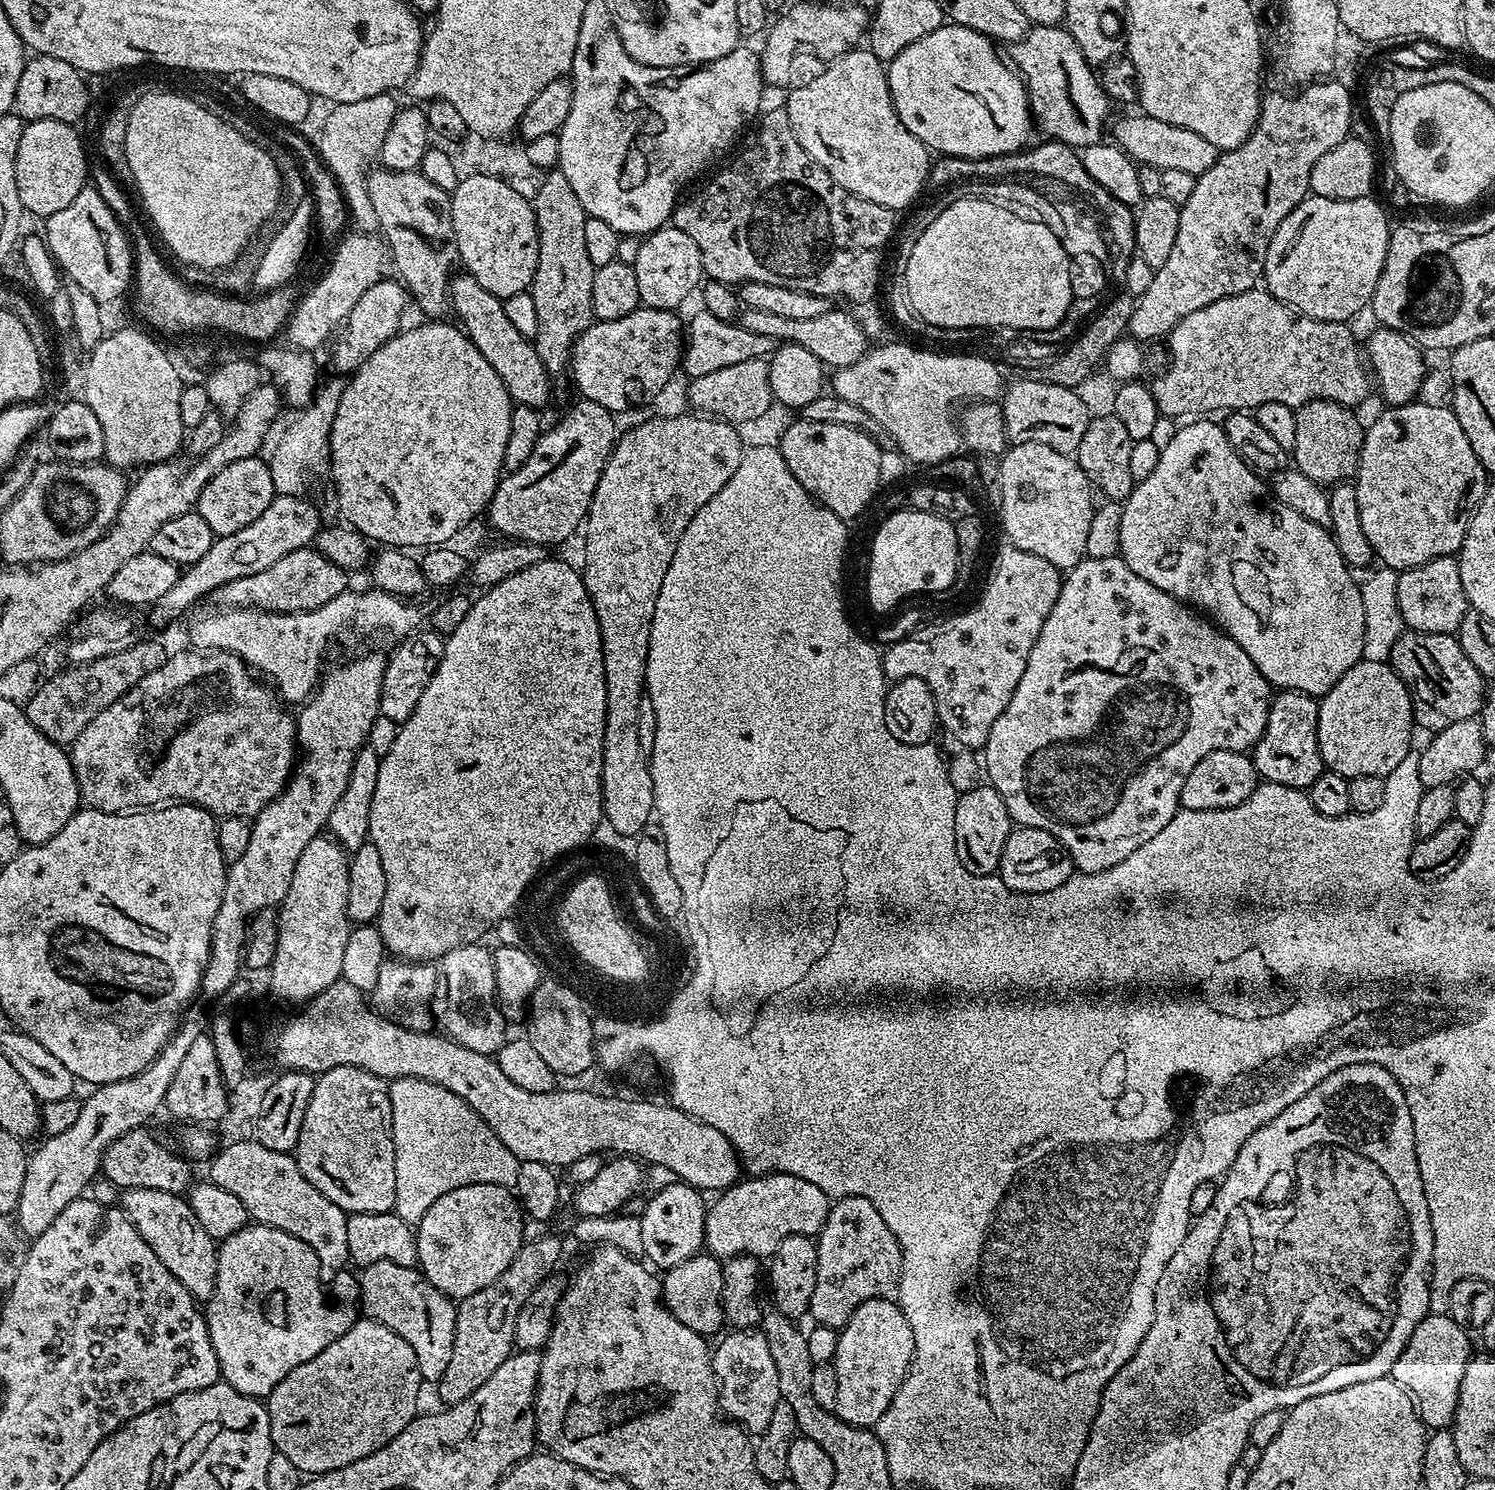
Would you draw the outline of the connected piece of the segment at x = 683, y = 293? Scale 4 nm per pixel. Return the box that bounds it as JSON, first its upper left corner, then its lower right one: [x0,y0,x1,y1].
[632,226,705,309]

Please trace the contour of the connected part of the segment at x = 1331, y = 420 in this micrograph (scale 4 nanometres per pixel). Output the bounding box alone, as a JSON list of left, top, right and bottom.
[1290,400,1365,486]

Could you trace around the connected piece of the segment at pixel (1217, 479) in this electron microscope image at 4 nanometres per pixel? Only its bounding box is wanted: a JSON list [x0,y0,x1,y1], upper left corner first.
[1119,422,1366,698]

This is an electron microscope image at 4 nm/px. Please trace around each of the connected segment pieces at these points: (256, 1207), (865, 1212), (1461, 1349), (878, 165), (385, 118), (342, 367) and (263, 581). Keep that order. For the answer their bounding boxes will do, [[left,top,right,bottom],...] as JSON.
[[207,1138,350,1274],[808,1196,902,1330],[1391,1314,1474,1429],[786,46,930,210],[318,93,398,235],[332,278,410,374],[214,546,349,612]]

